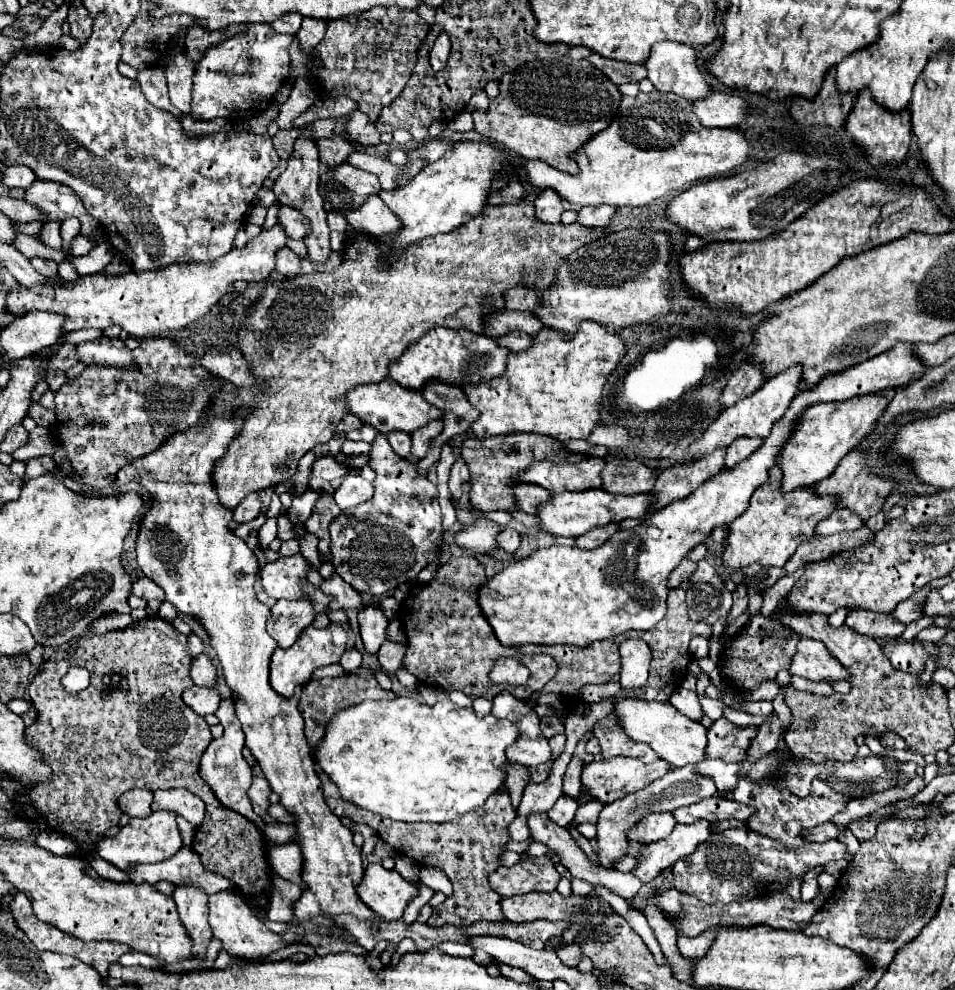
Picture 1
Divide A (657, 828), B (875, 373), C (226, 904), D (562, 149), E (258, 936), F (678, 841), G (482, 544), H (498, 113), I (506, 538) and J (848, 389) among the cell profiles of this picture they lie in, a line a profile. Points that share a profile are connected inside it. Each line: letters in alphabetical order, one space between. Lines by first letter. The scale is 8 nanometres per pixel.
A
B J
C E
D H
F
G
I

